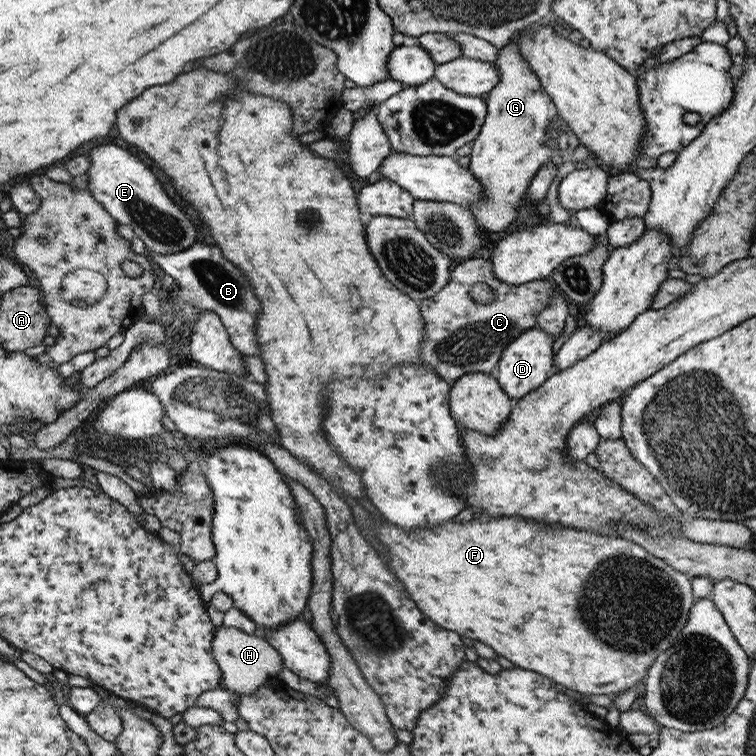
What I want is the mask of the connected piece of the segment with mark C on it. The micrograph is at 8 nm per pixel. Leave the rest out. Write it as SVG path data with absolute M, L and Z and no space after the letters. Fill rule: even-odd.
M466 259L450 273L444 288L420 301L421 320L426 337L420 343L420 358L442 379L458 380L468 372L491 373L499 363L504 348L524 330L537 326L538 316L550 304L558 288L546 279L512 285L494 275L492 259ZM474 283L488 283L496 298L488 304L476 304L470 296Z

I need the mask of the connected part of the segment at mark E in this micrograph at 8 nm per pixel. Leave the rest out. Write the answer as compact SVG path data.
M102 144L89 150L90 168L88 175L90 183L87 186L104 205L109 213L120 224L128 224L145 244L146 250L158 254L174 254L182 252L196 242L196 228L185 210L166 194L160 180L146 168L128 149L118 145Z

